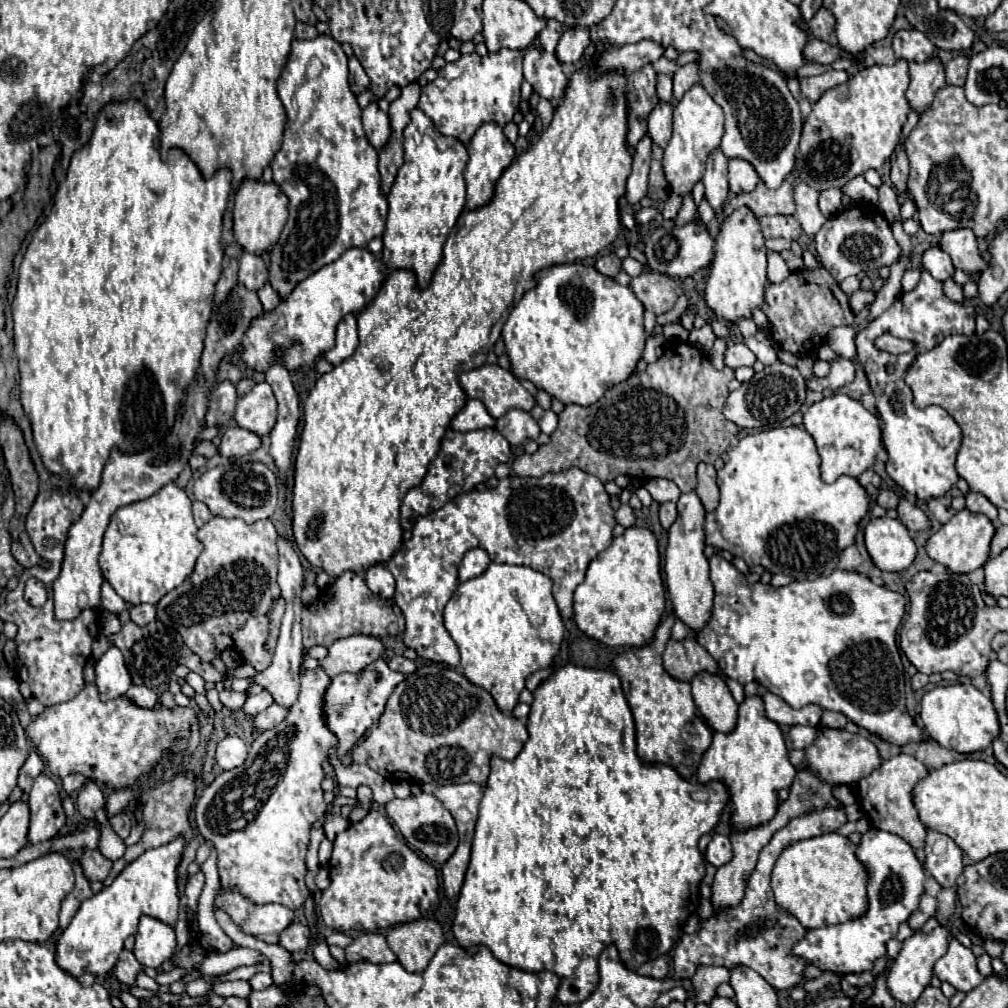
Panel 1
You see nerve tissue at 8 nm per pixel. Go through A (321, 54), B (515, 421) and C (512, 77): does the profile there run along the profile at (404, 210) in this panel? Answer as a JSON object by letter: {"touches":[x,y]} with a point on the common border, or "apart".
{"A":{"touches":[386,216]},"B":"apart","C":{"touches":[437,129]}}

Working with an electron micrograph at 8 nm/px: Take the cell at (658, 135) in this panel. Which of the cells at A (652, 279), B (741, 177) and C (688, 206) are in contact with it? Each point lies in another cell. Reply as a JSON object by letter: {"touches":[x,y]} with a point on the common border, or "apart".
{"A":"apart","B":"apart","C":"apart"}

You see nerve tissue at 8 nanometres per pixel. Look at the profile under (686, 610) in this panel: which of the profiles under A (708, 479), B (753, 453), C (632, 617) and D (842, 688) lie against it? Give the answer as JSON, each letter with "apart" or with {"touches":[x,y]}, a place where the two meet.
{"A":{"touches":[701,501]},"B":{"touches":[704,528]},"C":{"touches":[664,584]},"D":{"touches":[713,597]}}

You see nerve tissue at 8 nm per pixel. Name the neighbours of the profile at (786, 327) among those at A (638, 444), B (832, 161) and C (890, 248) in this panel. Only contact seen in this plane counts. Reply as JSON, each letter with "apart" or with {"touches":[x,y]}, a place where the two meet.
{"A":"apart","B":"apart","C":{"touches":[831,273]}}

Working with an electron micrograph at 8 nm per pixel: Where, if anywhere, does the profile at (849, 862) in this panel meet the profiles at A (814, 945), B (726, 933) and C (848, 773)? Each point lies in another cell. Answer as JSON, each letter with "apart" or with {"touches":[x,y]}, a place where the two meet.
{"A":{"touches":[866,896]},"B":{"touches":[771,873]},"C":"apart"}

